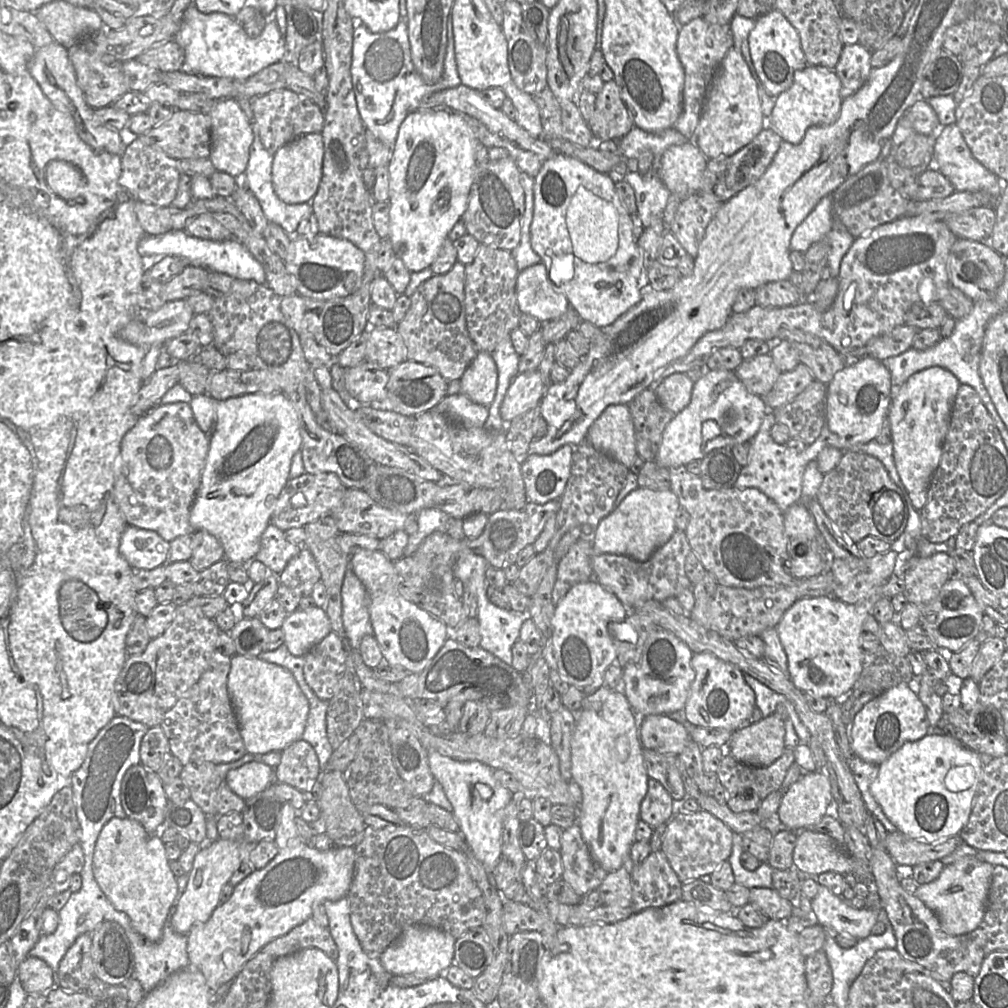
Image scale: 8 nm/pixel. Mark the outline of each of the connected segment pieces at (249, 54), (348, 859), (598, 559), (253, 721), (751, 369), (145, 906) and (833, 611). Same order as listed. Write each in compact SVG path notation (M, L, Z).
M194 4L184 11L174 40L184 51L181 71L203 76L247 79L267 66L280 62L285 55L285 38L273 18L268 19L262 33L251 38L242 24L232 16L220 12L202 13Z
M282 804L280 823L274 839L278 848L277 855L264 868L253 870L236 885L229 900L219 905L208 921L195 923L188 932L189 963L201 971L212 991L216 992L221 985L233 981L244 965L266 944L309 919L317 904L339 900L349 891L354 875L354 847L333 846L328 851L311 847L300 839L295 824L297 815L299 814L291 805Z
M676 530L670 540L645 562L624 555L593 553L592 570L606 590L614 593L626 608L633 608L637 601L663 602L669 597L677 597L685 589L692 589L693 585L685 573L685 560L690 551L685 532Z
M236 653L231 657L227 689L247 753L262 755L282 752L291 743L301 739L309 713L309 702L288 669L263 661L259 657Z
M770 353L744 360L734 373L750 393L760 397L772 390L781 374Z
M128 817L112 818L98 836L92 868L102 892L116 910L129 917L134 930L150 942L160 941L178 886L159 832L149 834L139 822Z
M881 586L855 604L844 603L834 596L805 597L786 610L776 629L788 659L789 677L796 688L827 698L829 701L842 699L852 691L863 668L864 650L860 639L862 624L865 618L872 614L875 603L882 597L884 596Z

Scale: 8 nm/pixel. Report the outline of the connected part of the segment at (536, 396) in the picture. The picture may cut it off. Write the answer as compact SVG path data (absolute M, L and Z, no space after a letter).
M539 370L519 373L509 385L500 407L501 418L511 422L517 416L540 404L548 384Z

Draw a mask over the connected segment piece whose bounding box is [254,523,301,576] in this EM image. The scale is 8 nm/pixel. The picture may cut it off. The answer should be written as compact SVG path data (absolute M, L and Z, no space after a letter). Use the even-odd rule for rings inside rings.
M270 523L261 536L260 549L254 557L279 576L287 563L301 550L300 545L286 540L284 532Z

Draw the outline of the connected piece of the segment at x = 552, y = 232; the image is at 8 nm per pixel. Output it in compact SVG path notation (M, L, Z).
M555 153L534 178L534 210L531 246L546 266L554 289L563 293L582 321L599 328L616 321L641 300L639 279L644 271L631 216L626 210L609 175L600 173L582 161Z

